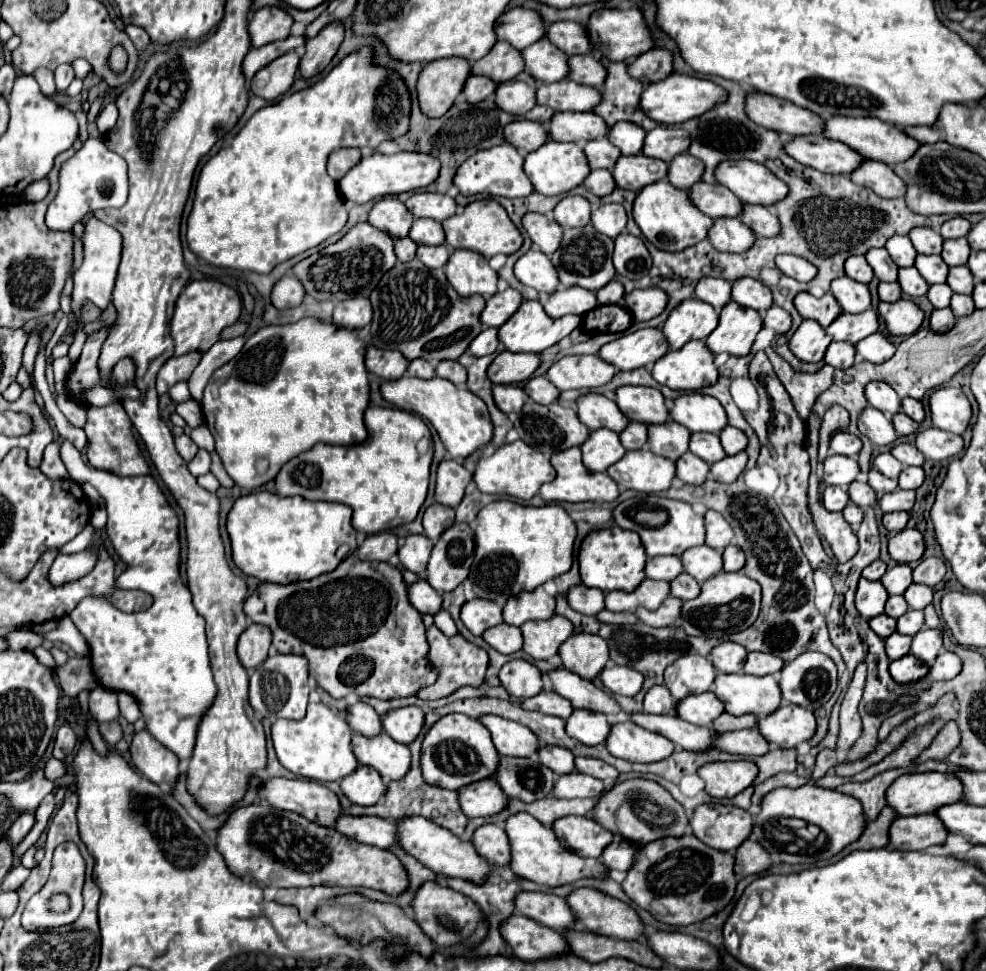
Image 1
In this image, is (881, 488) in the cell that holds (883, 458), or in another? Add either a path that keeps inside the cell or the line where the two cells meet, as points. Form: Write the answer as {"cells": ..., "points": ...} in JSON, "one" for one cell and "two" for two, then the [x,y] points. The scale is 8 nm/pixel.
{"cells":"two","points":[[873,468],[876,468],[880,473],[882,473],[882,475],[885,475],[890,479],[897,480]]}

